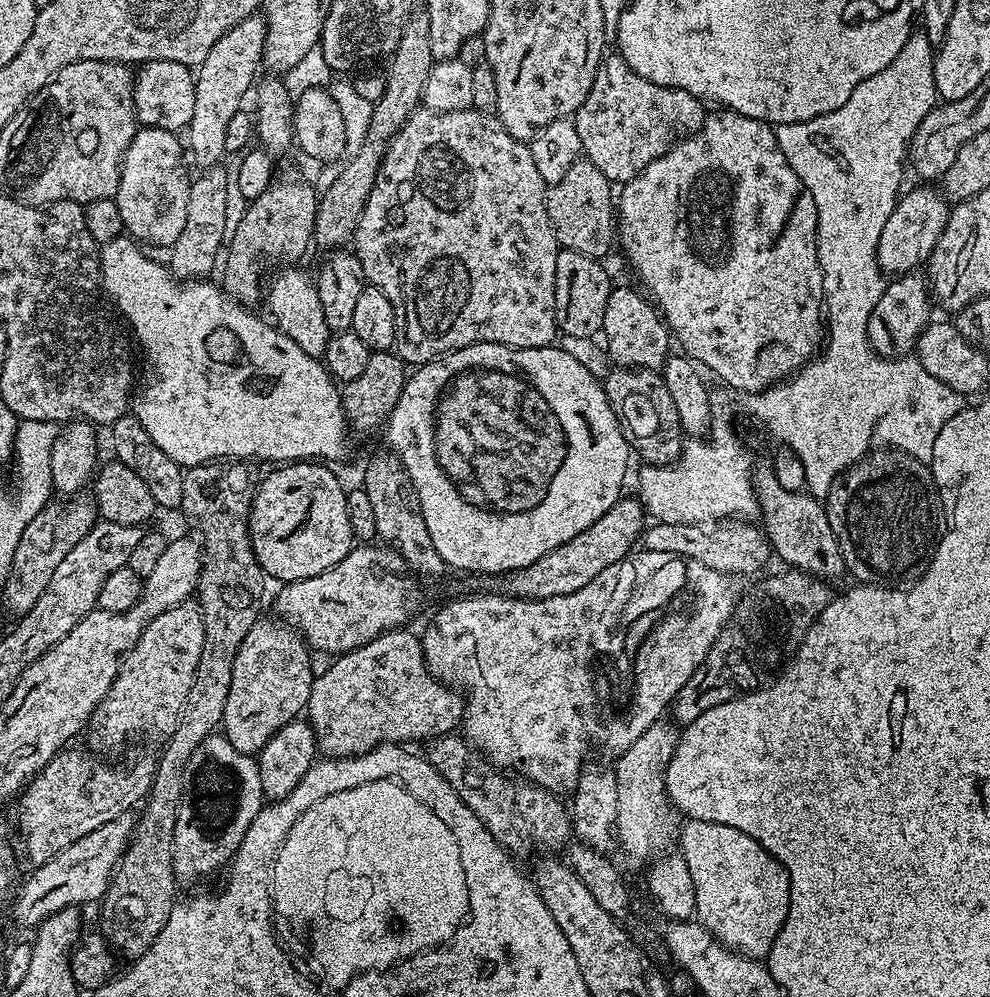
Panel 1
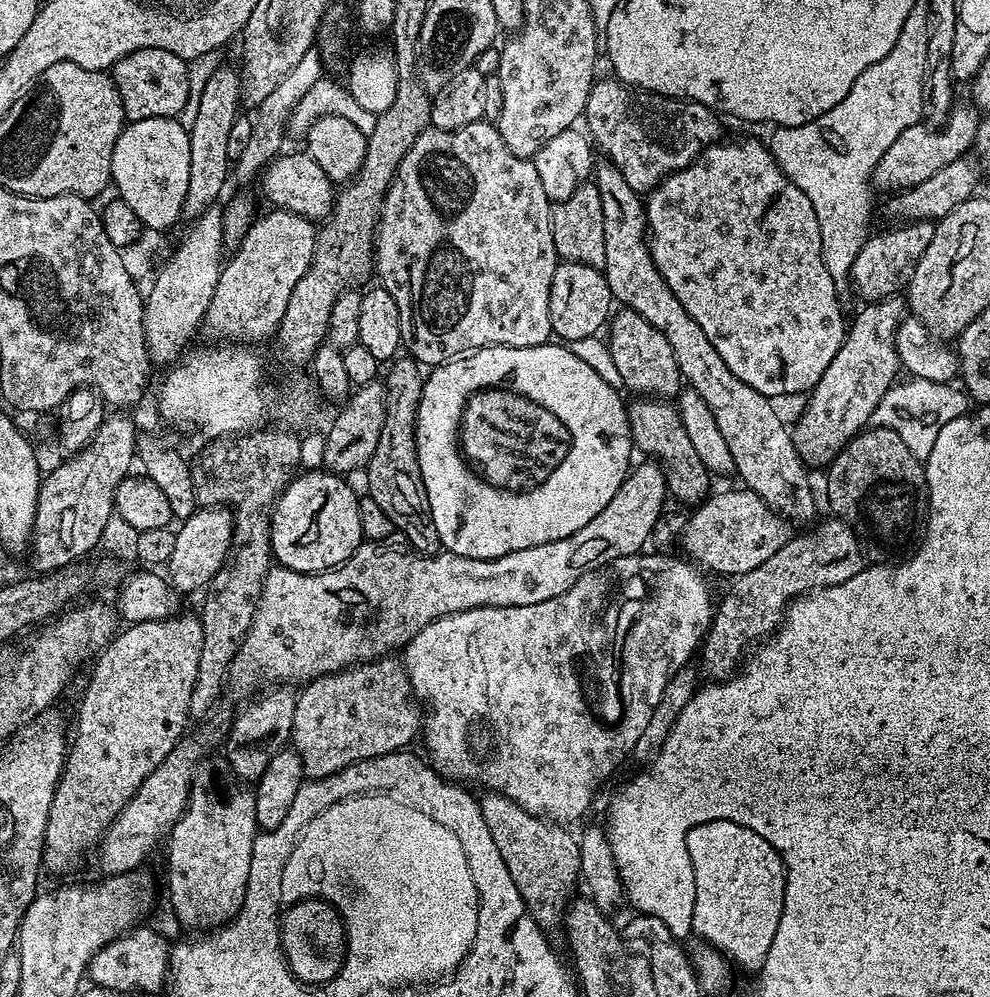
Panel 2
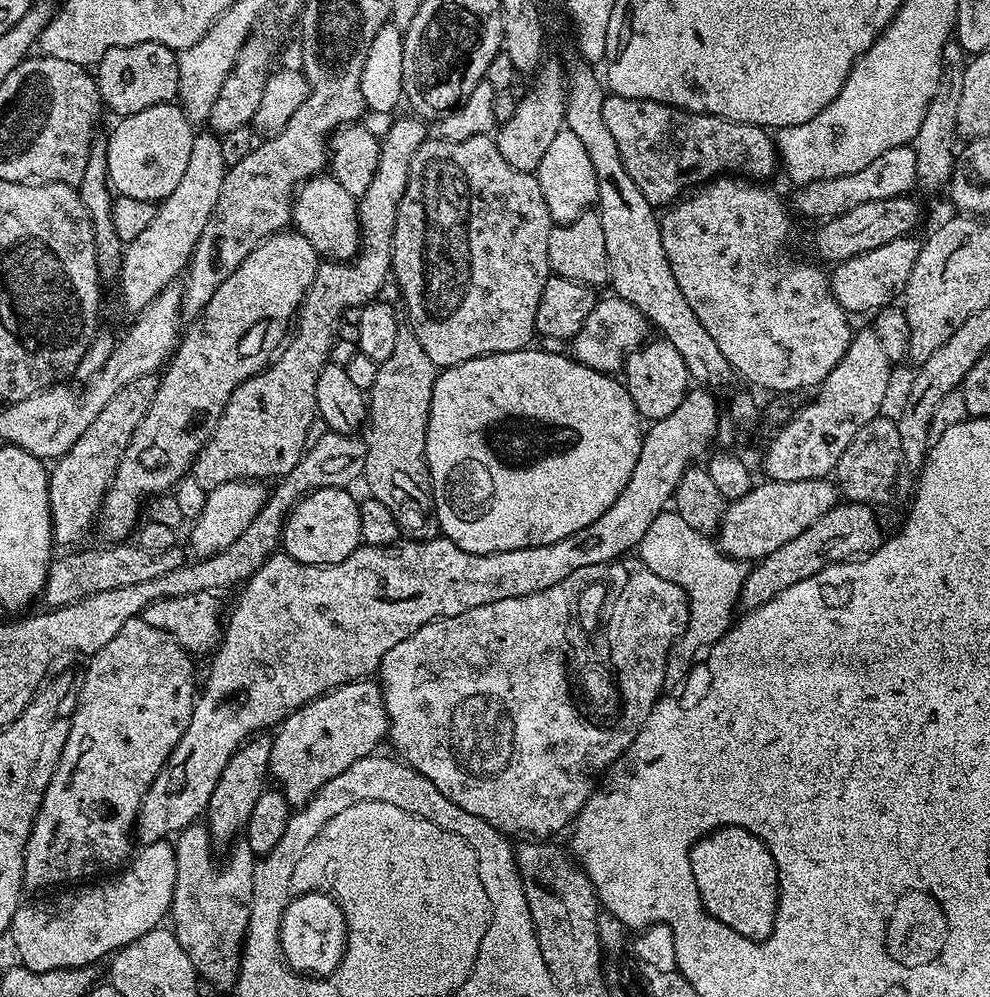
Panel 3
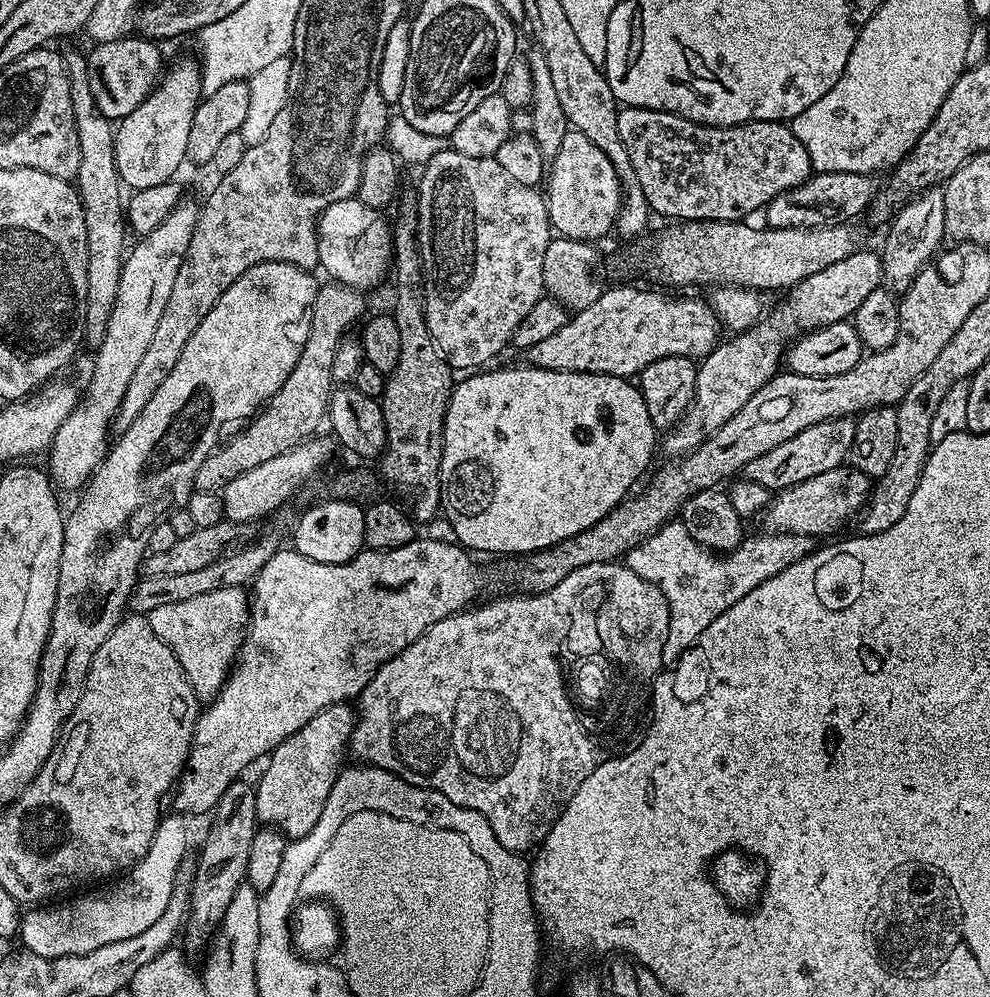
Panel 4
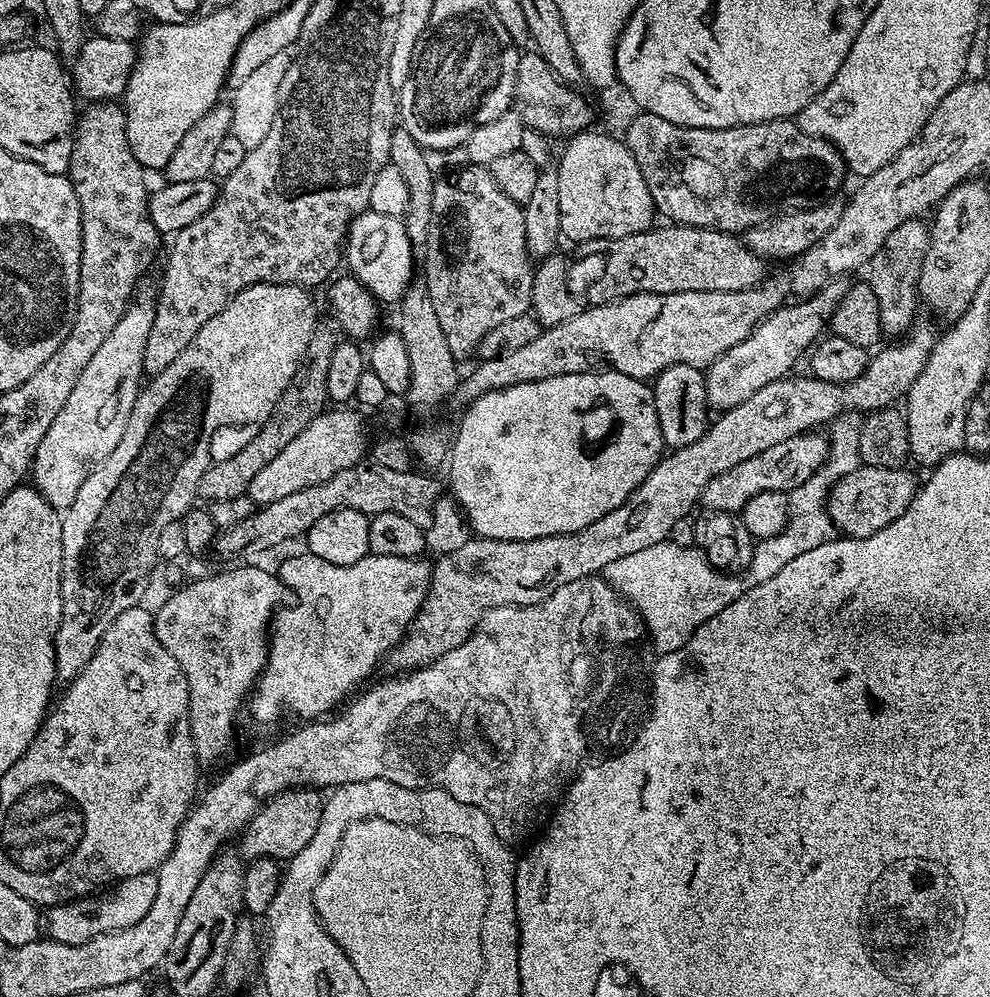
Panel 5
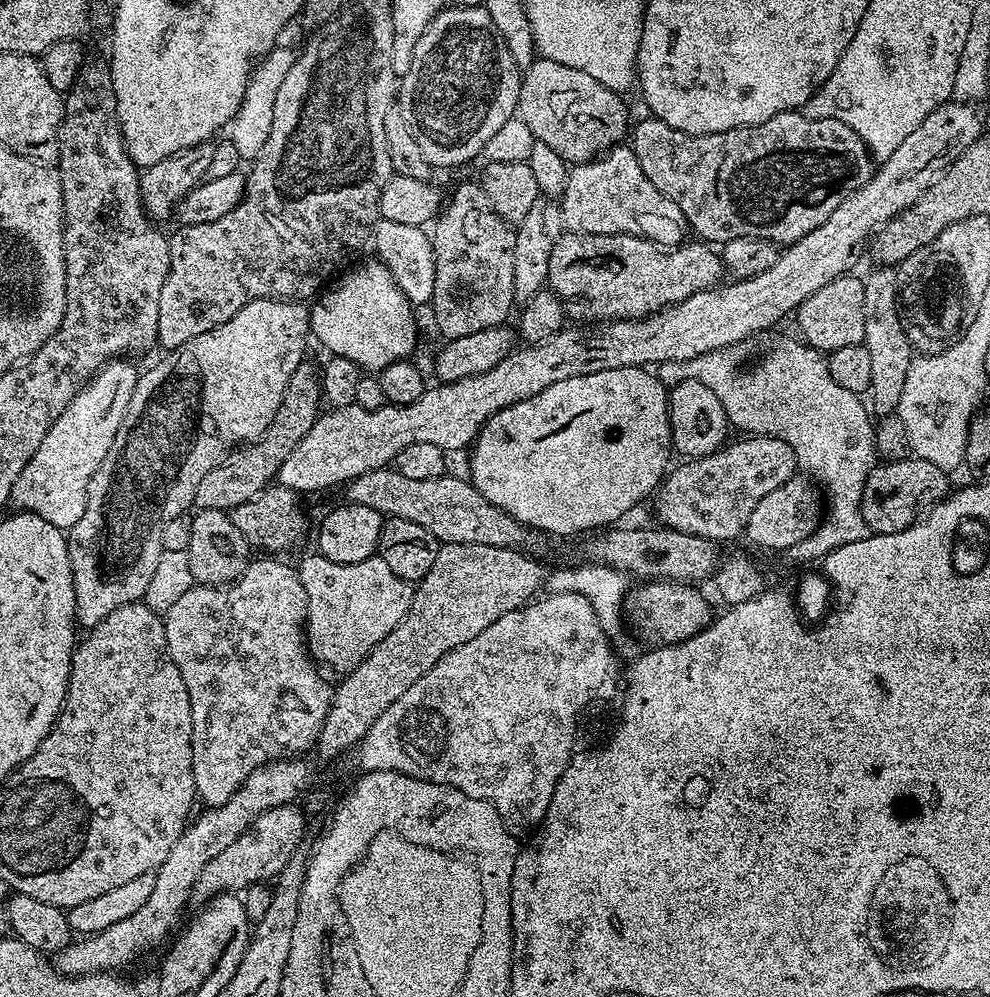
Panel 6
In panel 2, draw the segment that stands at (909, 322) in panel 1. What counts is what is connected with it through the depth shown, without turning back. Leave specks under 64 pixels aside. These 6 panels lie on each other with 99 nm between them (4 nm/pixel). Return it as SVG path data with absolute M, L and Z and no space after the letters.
M900 294L888 296L884 300L865 303L863 307L864 309L853 320L851 317L842 346L838 354L834 354L834 362L826 366L826 374L822 374L820 381L812 387L807 397L808 405L805 406L796 428L794 424L791 429L796 454L805 465L827 466L831 464L832 459L851 442L853 437L869 425L878 402L890 391L893 384L897 383L899 376L896 375L901 375L902 369L896 349L896 327L902 323L906 315L905 297Z

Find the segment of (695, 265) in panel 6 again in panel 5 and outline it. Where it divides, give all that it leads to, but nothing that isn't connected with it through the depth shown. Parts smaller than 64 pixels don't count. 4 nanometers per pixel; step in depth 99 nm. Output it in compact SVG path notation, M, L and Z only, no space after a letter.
M677 224L659 228L653 226L646 232L635 232L617 240L607 241L608 253L604 256L604 273L588 288L592 304L606 304L609 300L620 300L639 292L650 294L674 294L675 292L729 292L746 290L765 279L765 261L756 256L739 235L719 232L713 228L695 228L689 224Z

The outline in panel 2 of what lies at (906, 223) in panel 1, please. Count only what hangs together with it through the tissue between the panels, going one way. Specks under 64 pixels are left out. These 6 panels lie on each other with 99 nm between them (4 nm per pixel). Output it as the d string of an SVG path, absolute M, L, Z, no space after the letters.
M914 220L910 224L889 227L889 232L869 235L858 250L852 263L850 284L856 287L861 301L884 300L888 296L903 293L908 287L910 278L934 238L935 223L930 220Z

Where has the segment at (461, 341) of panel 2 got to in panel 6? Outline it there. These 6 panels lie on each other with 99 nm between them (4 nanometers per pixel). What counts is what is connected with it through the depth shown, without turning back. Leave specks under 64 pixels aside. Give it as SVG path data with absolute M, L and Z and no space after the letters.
M472 182L472 184L460 184L452 192L452 197L447 197L446 203L441 207L440 215L434 221L434 227L431 229L430 235L432 238L432 249L434 250L434 294L432 295L432 302L430 311L432 316L436 319L436 324L440 327L440 332L444 338L453 340L454 338L462 338L466 334L474 334L478 330L486 330L487 328L496 328L499 324L505 323L511 314L512 308L514 312L514 238L516 233L513 225L507 224L502 217L496 213L494 206L490 206L490 198L486 198L486 194L480 189L479 183Z

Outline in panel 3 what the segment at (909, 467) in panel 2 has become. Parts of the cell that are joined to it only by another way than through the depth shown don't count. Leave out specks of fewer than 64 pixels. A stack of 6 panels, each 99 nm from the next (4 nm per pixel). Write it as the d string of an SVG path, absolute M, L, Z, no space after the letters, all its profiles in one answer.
M887 414L876 416L854 434L850 446L846 446L842 458L838 458L834 480L839 495L854 504L884 504L888 500L888 491L896 484L896 475L902 472L903 463L902 438L898 438L896 420Z

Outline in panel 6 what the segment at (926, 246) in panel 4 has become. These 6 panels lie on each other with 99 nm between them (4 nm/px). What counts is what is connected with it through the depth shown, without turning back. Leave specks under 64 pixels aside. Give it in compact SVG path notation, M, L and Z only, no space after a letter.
M876 266L869 276L863 277L866 290L866 334L863 344L870 350L870 386L867 395L872 396L873 417L891 416L899 409L902 389L906 383L906 370L914 349L906 338L906 330L900 321L900 281L892 266Z

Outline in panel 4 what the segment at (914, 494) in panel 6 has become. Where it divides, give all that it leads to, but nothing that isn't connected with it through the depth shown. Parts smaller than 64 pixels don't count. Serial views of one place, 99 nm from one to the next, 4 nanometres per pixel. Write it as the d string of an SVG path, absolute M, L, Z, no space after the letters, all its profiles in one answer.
M841 466L826 470L826 474L814 474L806 482L798 482L789 488L781 488L771 497L766 509L768 524L773 533L793 532L800 536L828 536L836 532L848 519L855 517L864 506L870 493L870 478L857 468Z

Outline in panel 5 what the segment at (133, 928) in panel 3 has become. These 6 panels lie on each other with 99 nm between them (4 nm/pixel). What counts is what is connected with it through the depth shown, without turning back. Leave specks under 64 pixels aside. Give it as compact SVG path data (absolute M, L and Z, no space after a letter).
M147 872L121 880L99 894L70 900L66 904L53 904L46 912L47 939L63 944L81 944L90 942L90 938L98 934L134 926L134 922L139 922L150 911L150 906L154 906L154 898L158 898L158 878L156 872Z

